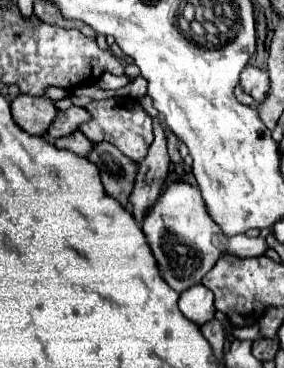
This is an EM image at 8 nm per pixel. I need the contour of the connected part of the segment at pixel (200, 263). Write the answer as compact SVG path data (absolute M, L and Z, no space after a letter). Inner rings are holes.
M178 181L168 185L156 205L150 207L150 211L144 217L142 231L148 239L148 245L152 249L152 255L160 267L162 279L166 283L182 293L192 285L198 285L202 277L214 267L214 263L222 255L234 255L234 257L260 257L268 247L262 237L226 237L222 229L206 215L206 205L202 203L202 195L196 187L188 185L186 181ZM172 245L172 249L168 249Z

